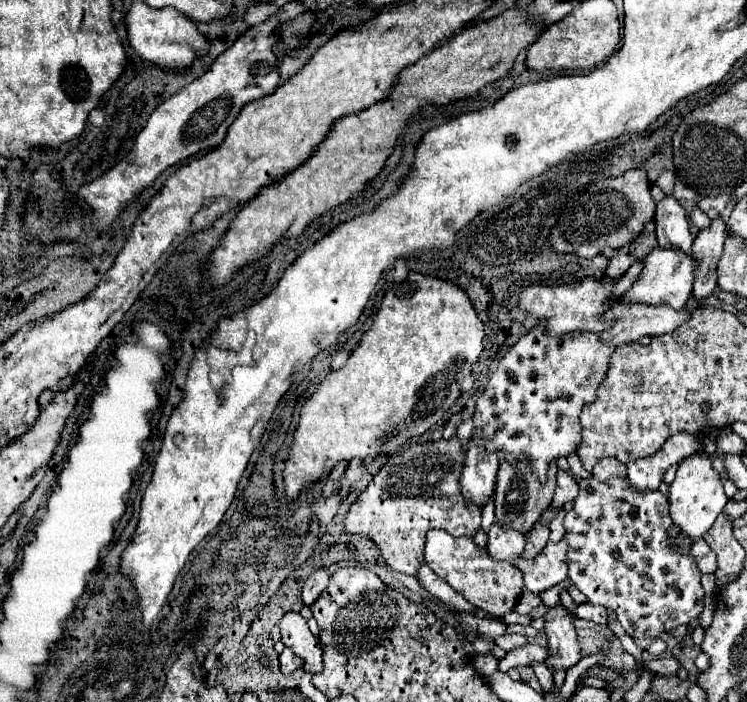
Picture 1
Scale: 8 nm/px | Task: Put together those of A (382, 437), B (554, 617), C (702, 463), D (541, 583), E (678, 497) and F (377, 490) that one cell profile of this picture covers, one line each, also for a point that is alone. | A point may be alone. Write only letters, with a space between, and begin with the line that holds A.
A
B
C E
D
F

